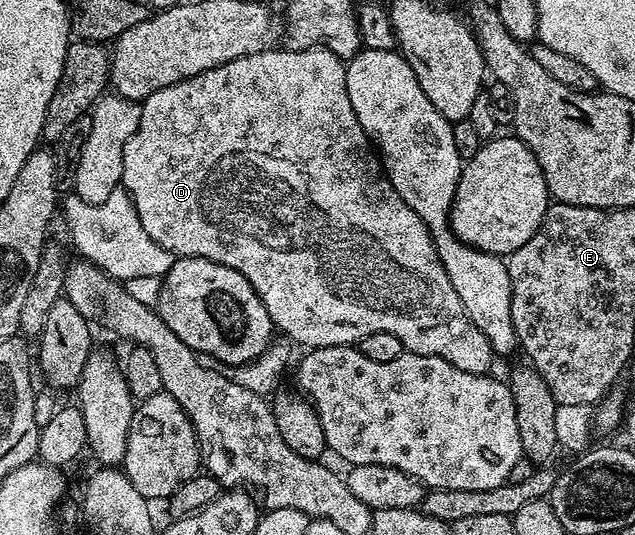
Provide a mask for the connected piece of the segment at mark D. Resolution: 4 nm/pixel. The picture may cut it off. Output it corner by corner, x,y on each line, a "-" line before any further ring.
323,48
263,50
154,92
154,96
144,99
138,132
130,136
122,152
122,187
131,198
142,228
151,240
176,256
209,258
218,264
226,264
226,268
234,268
234,272
242,272
242,276
250,280
254,292
258,292
262,304
266,304
273,327
303,348
350,346
360,343
370,336
370,332
390,332
402,340
409,354
438,356
454,364
454,368
462,368
462,372
471,374
491,371
494,355
490,342
466,316
462,300
458,300
458,292
454,292
454,284
450,284
450,276
446,276
446,268
442,268
442,260
438,260
426,224
422,224
418,212
394,192
377,151
369,142
362,124
358,124
354,108
350,108
350,92
346,92
346,62
334,52

